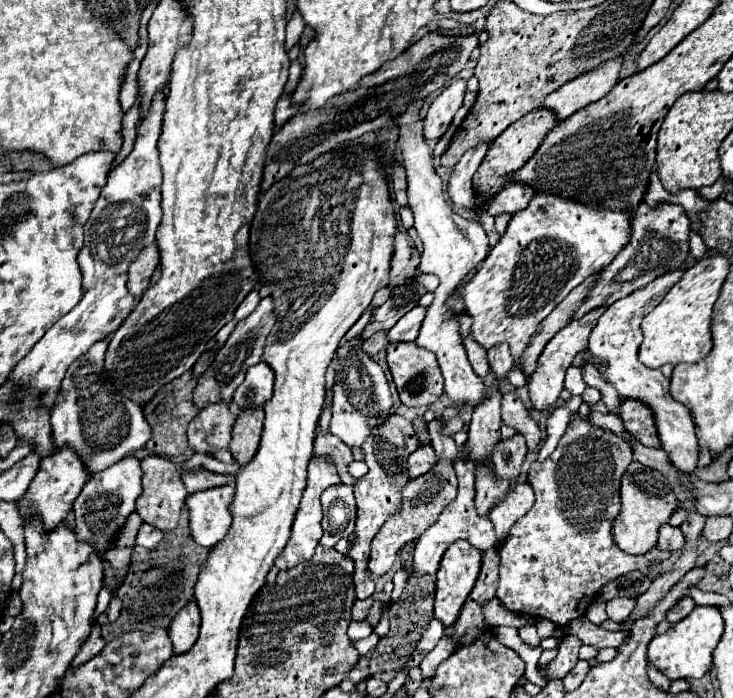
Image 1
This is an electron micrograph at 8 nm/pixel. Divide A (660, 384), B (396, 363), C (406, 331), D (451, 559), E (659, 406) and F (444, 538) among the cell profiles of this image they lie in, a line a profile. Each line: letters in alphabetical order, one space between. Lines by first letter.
A E
B
C
D
F

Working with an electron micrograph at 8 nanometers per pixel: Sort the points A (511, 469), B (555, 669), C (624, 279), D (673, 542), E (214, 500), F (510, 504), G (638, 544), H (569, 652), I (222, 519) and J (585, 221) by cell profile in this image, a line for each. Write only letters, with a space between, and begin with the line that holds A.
A
B H
C
D
E I
F
G
J

